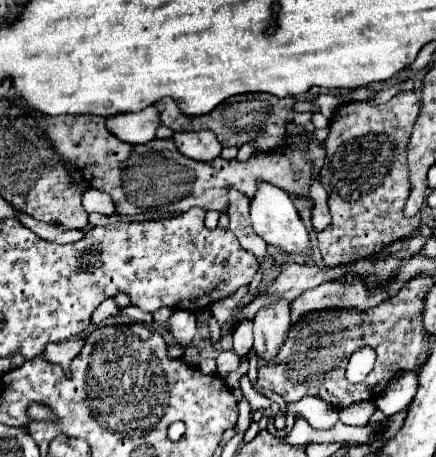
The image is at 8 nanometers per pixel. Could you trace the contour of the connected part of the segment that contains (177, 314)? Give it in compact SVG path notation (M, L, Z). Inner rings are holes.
M174 311L172 317L168 319L170 325L170 335L174 337L174 341L182 347L192 345L194 335L196 335L196 315L190 311Z

